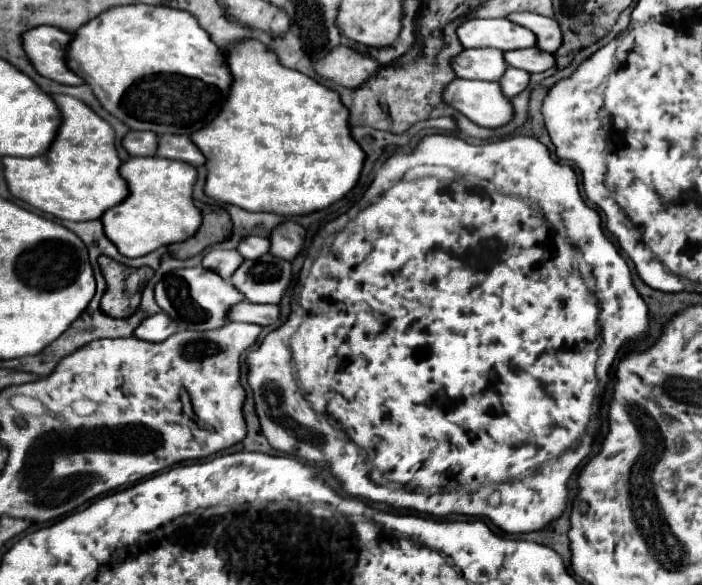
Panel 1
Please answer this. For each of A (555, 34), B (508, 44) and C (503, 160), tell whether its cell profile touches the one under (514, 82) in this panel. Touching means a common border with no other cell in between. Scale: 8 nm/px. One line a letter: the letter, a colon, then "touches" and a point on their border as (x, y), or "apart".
A: apart
B: apart
C: apart

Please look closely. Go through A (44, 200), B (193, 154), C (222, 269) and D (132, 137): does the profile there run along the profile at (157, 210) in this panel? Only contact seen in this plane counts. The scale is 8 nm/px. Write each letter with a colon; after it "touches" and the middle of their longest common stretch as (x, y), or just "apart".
A: touches (127, 190)
B: touches (176, 160)
C: apart
D: touches (143, 155)

